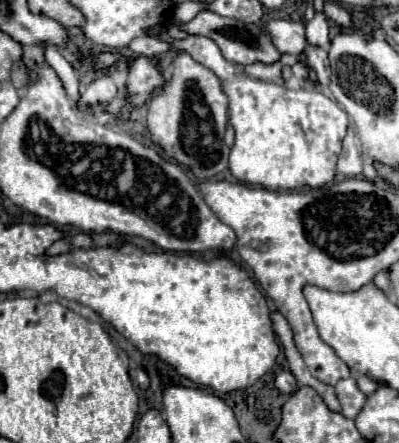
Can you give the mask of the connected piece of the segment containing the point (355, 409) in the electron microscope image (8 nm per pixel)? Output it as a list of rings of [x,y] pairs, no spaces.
[[[350,376],[350,378],[344,378],[336,384],[336,392],[338,392],[338,398],[342,402],[342,414],[350,420],[356,418],[356,414],[364,408],[364,402],[366,402],[366,394],[360,392],[356,380]]]

